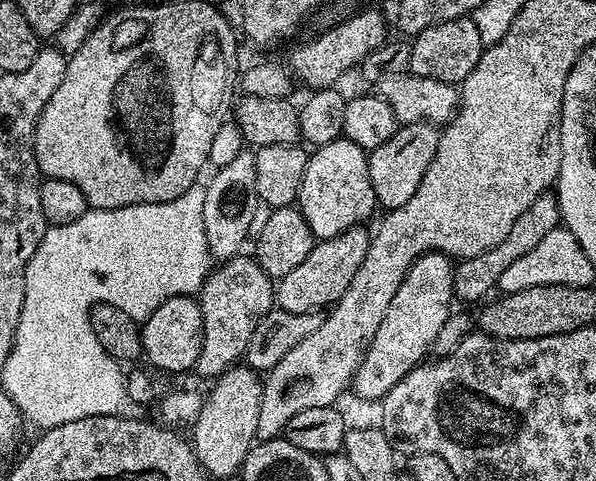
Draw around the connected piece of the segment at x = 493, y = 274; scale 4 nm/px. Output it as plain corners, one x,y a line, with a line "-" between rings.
556,194
541,195
531,205
531,209
527,209
527,213
523,213
523,217
519,217
519,221
515,221
515,225
511,225
507,237
503,237
503,241
499,241
499,245
495,245
495,249
487,249
487,253
477,255
473,259
460,260
456,264
453,273
454,296
460,302
462,299
465,302
462,304
465,305
477,302
480,304
486,298
484,295
497,287
499,277
503,277
503,269
507,269
507,265
511,265
514,261
519,261
519,257
523,257
523,253
531,253
531,249
535,249
535,245
539,245
539,241
543,241
543,237
547,237
547,233
551,233
560,223
561,210
557,204

